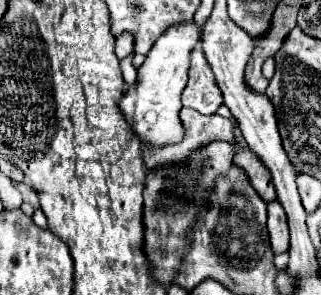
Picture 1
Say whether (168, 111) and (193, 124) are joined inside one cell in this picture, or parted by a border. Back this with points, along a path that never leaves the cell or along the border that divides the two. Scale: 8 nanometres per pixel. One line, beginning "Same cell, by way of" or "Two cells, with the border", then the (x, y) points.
Two cells, with the border (143, 145), (151, 146), (153, 150), (154, 148), (163, 148), (180, 142), (184, 137), (184, 127), (179, 117), (180, 110), (183, 107)

